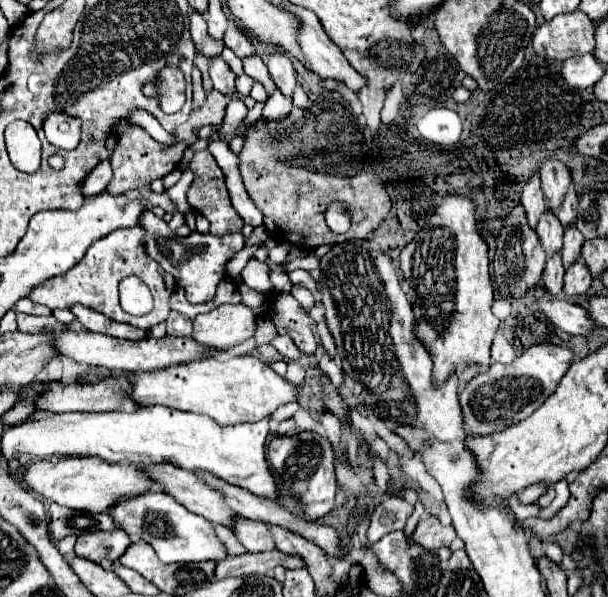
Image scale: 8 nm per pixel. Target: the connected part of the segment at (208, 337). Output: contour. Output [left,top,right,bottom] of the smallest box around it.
[191,305,255,351]

